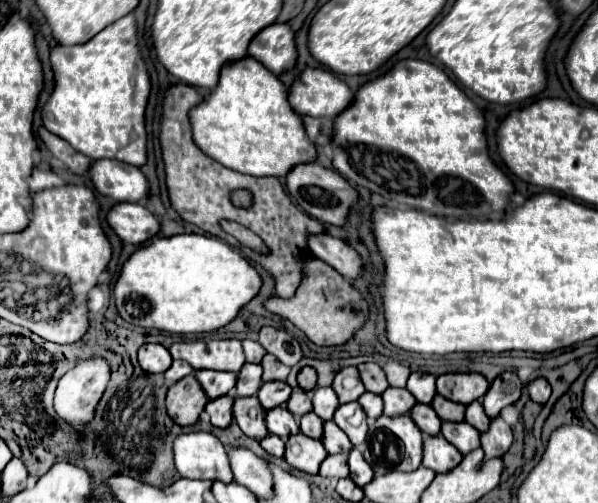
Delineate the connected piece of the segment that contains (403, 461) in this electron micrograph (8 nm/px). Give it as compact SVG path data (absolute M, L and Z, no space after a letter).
M382 415L368 423L368 437L362 453L376 475L384 475L390 471L416 471L422 463L422 431L408 415L402 415L398 419Z

